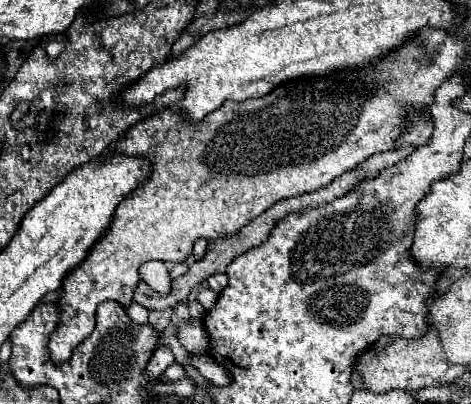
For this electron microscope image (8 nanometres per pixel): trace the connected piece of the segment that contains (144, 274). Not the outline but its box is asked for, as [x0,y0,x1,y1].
[139,261,171,293]

